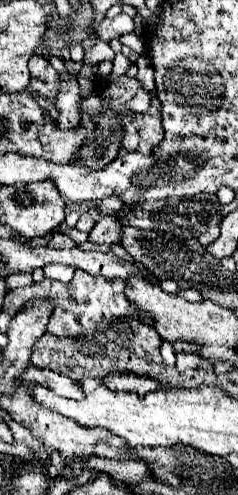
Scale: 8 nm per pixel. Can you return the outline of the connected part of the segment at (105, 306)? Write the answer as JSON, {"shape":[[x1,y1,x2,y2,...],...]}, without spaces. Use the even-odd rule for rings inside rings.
{"shape":[[76,270,70,284,53,282,52,288,54,290,45,290,45,295,53,297,56,302,56,308,54,308,54,312,50,316,50,322,48,322,48,332,58,336,58,338,82,336,86,332,106,330,110,326,112,318,124,318,128,314,140,318,146,324,152,324,152,320,146,318,146,314,134,310,128,304,128,300,124,298,124,290,126,290,124,280,106,280,102,276,92,276,84,270]]}

